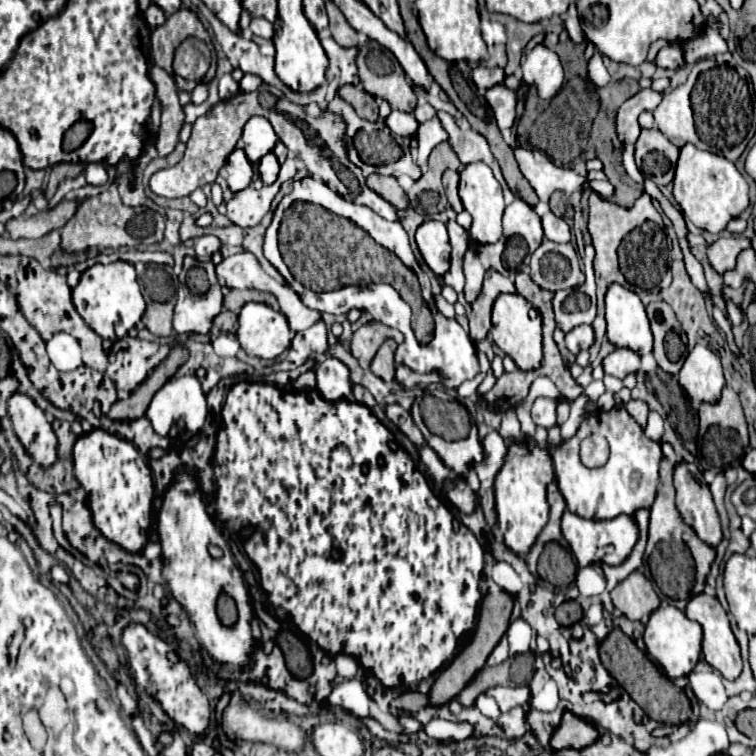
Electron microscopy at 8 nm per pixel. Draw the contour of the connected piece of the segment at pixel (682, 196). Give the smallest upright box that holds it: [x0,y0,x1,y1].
[673,145,749,233]

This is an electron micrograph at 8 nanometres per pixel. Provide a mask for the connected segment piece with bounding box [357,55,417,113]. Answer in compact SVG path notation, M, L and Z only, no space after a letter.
M367 55L357 57L357 67L359 67L359 77L367 93L373 97L389 101L393 109L413 113L417 107L417 95L413 87L407 83L405 73L399 69L393 69L391 73L385 75L375 75L369 65L367 65Z

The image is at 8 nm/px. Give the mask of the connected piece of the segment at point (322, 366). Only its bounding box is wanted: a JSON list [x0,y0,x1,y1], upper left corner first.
[317,357,351,401]

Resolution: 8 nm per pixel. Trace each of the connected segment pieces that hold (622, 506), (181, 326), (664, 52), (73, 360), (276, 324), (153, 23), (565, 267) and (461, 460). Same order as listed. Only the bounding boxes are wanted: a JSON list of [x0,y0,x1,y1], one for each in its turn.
[[551,407,661,519],[173,283,223,335],[655,47,683,69],[46,332,81,372],[237,303,291,359],[145,5,165,27],[531,241,583,289],[429,425,485,475]]

